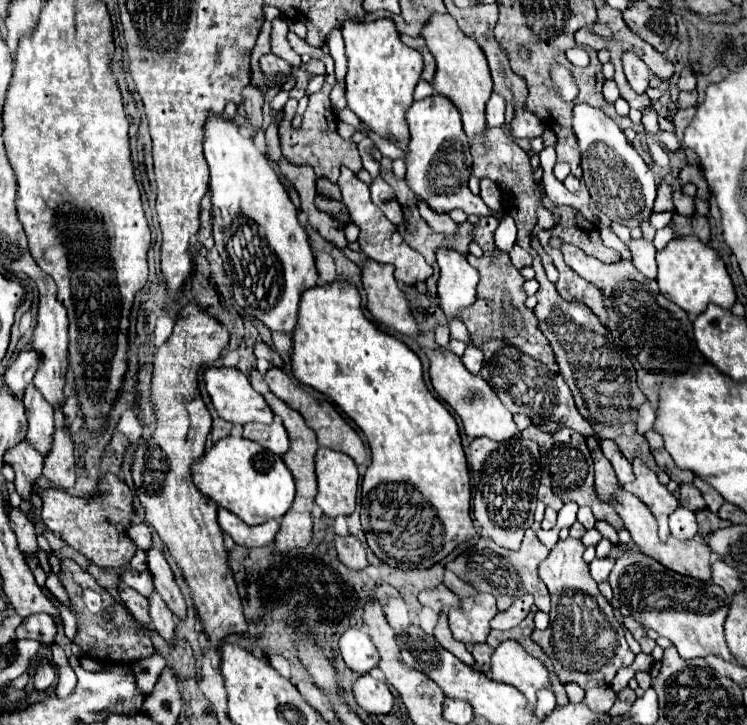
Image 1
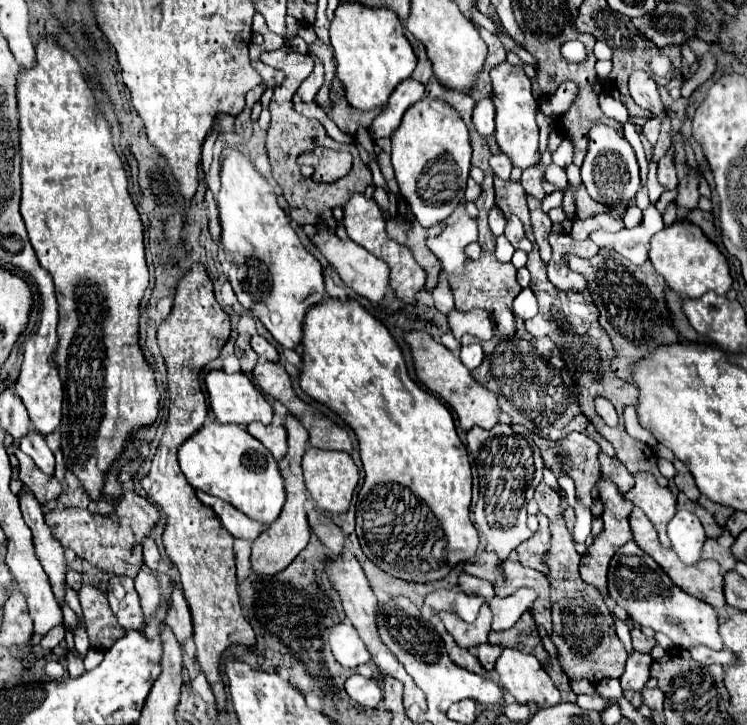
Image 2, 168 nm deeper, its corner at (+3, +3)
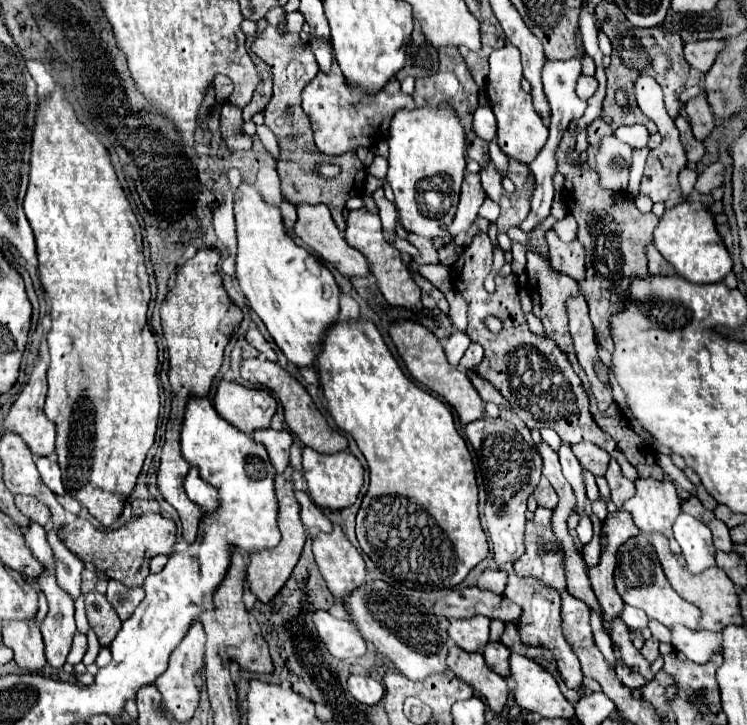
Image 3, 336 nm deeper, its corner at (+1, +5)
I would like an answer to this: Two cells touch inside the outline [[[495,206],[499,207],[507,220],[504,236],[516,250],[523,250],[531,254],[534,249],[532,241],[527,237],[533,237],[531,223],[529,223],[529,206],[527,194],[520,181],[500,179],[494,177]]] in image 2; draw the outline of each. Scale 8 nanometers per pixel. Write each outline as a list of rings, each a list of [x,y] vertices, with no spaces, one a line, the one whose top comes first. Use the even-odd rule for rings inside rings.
[[[494,177],[495,206],[499,207],[506,218],[517,217],[523,223],[524,233],[533,237],[531,223],[529,223],[529,206],[527,194],[520,181],[500,179]]]
[[[511,217],[507,220],[507,227],[505,227],[504,236],[507,237],[509,243],[516,250],[523,250],[527,254],[531,254],[534,249],[532,241],[525,236],[523,223],[517,217]]]

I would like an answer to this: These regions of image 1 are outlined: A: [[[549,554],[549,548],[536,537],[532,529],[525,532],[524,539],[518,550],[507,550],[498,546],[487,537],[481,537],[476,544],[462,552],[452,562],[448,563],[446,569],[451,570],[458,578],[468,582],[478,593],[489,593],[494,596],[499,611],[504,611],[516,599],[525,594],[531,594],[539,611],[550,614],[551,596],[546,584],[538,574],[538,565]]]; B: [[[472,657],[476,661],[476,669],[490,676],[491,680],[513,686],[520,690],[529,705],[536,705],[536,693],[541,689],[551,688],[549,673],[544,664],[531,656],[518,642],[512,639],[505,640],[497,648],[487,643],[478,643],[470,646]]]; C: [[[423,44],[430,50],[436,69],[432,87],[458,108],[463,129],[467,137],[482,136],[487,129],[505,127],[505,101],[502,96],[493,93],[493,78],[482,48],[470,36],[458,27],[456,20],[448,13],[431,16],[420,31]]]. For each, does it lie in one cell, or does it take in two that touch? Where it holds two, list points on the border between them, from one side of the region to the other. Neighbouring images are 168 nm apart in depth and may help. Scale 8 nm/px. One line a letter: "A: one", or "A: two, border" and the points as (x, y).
A: one
B: two, border (495, 648), (490, 656), (488, 673)
C: two, border (492, 92), (485, 104), (485, 126), (487, 128)

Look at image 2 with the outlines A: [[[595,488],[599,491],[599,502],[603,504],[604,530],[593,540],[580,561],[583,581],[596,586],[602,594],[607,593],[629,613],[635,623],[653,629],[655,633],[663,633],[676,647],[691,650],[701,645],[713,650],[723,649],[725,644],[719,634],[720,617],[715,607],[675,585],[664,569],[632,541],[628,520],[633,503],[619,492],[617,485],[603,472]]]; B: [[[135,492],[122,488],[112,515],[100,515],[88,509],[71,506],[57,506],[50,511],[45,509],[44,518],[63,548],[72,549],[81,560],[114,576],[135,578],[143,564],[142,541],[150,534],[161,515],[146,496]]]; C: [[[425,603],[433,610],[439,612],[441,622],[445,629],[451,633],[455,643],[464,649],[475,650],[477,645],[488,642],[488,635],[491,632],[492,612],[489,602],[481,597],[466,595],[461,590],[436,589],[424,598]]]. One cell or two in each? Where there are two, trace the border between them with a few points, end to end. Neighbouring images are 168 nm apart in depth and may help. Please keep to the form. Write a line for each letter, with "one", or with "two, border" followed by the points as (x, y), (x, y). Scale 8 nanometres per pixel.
A: two, border (631, 540), (623, 544), (608, 562), (607, 592)
B: one
C: two, border (485, 602), (480, 606), (471, 623), (460, 618), (453, 611), (441, 610), (439, 612)

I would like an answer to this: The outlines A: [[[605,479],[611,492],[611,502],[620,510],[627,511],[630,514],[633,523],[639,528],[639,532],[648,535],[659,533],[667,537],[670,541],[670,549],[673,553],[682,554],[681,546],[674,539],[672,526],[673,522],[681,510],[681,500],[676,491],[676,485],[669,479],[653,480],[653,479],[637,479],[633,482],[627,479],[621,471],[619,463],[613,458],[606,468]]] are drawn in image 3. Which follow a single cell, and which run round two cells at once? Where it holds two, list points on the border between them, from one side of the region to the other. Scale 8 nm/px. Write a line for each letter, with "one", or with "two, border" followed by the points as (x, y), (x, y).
A: two, border (635, 482), (634, 495), (621, 506), (622, 509)

